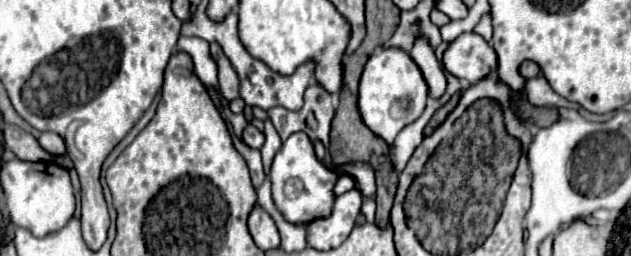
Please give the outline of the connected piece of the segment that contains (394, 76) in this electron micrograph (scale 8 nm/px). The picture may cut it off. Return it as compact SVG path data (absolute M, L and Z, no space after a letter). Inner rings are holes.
M383 48L367 60L359 84L359 110L369 130L381 136L387 144L395 140L399 130L403 130L407 124L415 122L421 116L427 100L427 82L423 80L419 66L405 50Z

